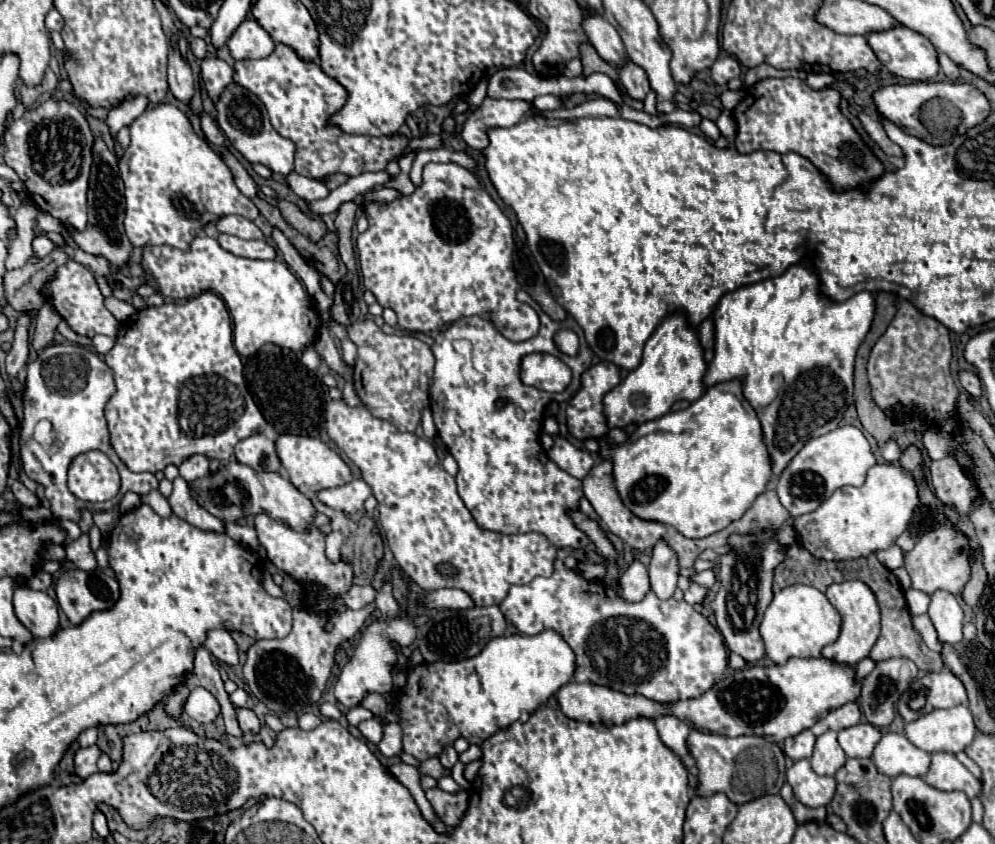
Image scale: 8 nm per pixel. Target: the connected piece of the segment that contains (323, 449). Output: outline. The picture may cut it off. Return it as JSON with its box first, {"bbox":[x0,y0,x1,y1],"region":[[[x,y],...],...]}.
{"bbox":[276,434,352,494],"region":[[[282,434],[276,440],[276,450],[278,450],[278,456],[282,460],[282,466],[290,474],[290,482],[302,494],[314,494],[314,492],[324,490],[324,488],[336,488],[336,486],[348,484],[352,480],[352,472],[350,472],[348,464],[318,438]]]}

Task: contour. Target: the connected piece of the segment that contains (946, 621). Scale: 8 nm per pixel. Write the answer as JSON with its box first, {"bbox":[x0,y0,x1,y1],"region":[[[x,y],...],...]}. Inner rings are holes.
{"bbox":[928,590,964,644],"region":[[[936,590],[930,596],[928,614],[934,622],[934,628],[938,632],[940,642],[956,644],[958,640],[962,640],[962,618],[964,618],[964,614],[962,614],[962,608],[960,608],[958,600],[954,598],[954,594],[944,592],[944,590]]]}

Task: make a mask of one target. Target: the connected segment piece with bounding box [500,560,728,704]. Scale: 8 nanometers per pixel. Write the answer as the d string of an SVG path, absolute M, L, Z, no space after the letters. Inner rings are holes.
M556 560L552 576L540 576L530 584L510 588L506 600L500 604L500 610L504 618L510 620L522 634L540 634L548 628L560 632L576 652L576 682L592 682L622 694L640 694L658 704L672 704L702 696L724 676L728 668L728 654L722 634L688 602L678 602L674 598L660 600L654 592L648 592L640 602L626 602L618 596L614 586L598 584L598 580L588 582L578 574L578 570L566 568L562 560Z

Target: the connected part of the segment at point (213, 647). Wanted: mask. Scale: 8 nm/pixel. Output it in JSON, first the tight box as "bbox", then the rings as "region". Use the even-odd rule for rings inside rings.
{"bbox":[204,630,238,664],"region":[[[210,630],[206,634],[204,646],[222,662],[226,664],[238,664],[238,648],[232,636],[226,630]]]}

